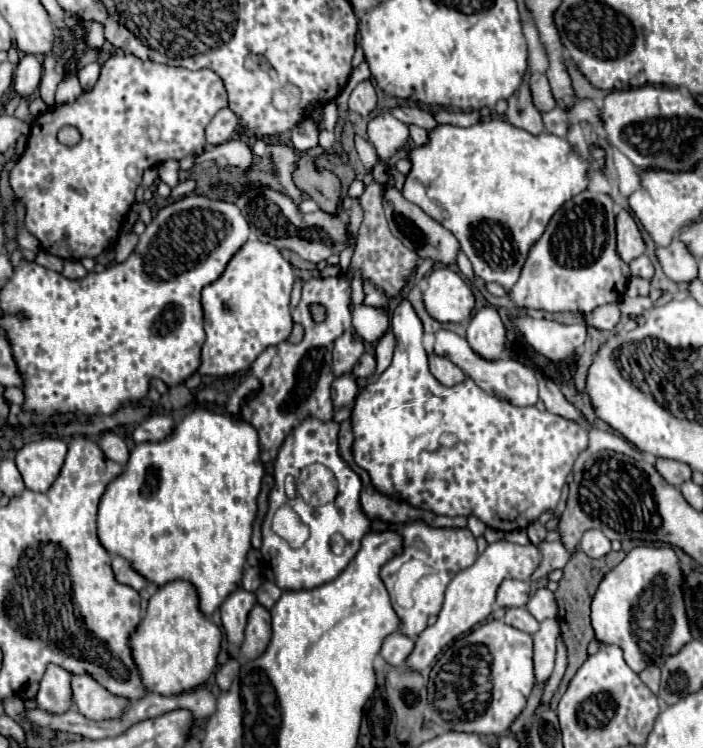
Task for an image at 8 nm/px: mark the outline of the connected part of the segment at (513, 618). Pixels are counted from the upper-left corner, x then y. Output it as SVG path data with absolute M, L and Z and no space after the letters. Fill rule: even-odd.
M509 608L503 622L527 634L535 634L539 630L539 622L529 614L527 608Z

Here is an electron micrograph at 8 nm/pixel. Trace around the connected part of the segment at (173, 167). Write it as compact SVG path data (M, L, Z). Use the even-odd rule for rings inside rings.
M169 160L169 162L163 162L159 166L159 178L163 182L167 182L171 188L177 186L179 182L179 160Z

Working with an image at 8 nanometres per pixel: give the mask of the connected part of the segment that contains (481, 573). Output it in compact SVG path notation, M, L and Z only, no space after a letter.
M497 540L497 542L487 544L485 552L475 560L475 564L465 568L465 570L461 570L449 582L449 586L445 590L445 602L443 602L443 608L441 608L441 612L437 616L437 622L433 626L427 626L419 634L417 646L415 646L413 654L409 656L409 668L413 668L413 670L427 668L435 660L435 656L443 650L443 646L447 646L457 636L469 632L479 622L487 620L489 614L493 612L495 594L497 594L497 588L501 586L501 582L507 580L507 578L529 580L539 564L541 564L539 546L535 546L531 542L527 546L511 544L507 540Z

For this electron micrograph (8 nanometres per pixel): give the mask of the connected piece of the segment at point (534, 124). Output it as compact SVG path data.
M527 68L525 76L523 76L523 84L519 86L517 94L513 94L509 98L507 120L517 128L529 130L531 134L539 134L545 128L541 122L541 112L533 104L533 96L531 96L531 88L529 88L529 76L531 76L531 70Z

